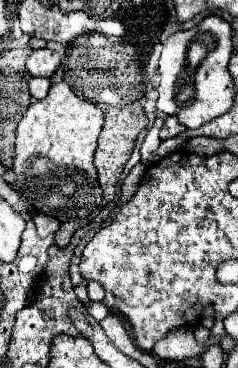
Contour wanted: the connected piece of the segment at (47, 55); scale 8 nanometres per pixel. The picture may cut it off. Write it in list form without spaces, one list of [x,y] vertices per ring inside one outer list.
[[[42,48],[42,50],[34,50],[28,60],[26,60],[26,70],[32,76],[52,76],[54,70],[60,66],[62,56],[54,50]]]

